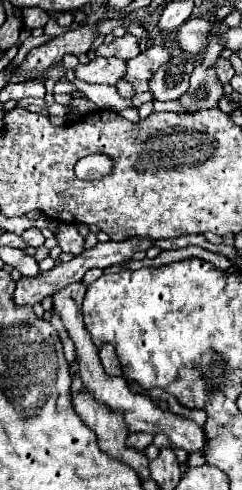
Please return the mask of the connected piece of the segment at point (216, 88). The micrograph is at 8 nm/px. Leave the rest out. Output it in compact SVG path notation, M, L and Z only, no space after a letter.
M212 35L208 47L202 53L202 63L194 69L190 77L190 89L178 99L186 113L202 111L202 109L216 109L224 91L218 75L214 71L214 63L222 57L222 35Z

